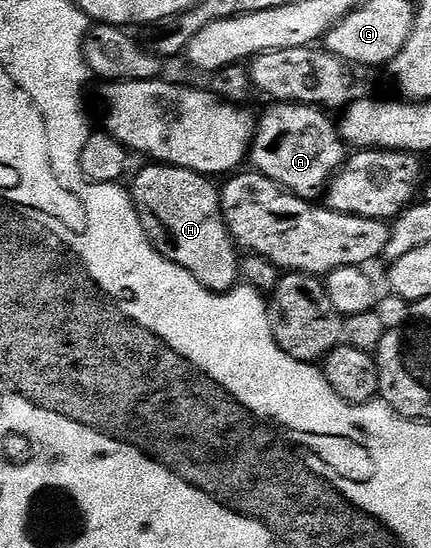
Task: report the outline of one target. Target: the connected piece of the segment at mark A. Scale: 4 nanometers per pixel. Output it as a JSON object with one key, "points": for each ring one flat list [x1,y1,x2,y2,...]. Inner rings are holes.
{"points":[[279,102,267,106,258,116,258,131,250,153,251,167,281,188,311,201,312,196,319,192,321,195,325,185,346,163,346,145,340,139,339,127,333,121,331,124,319,108]]}

